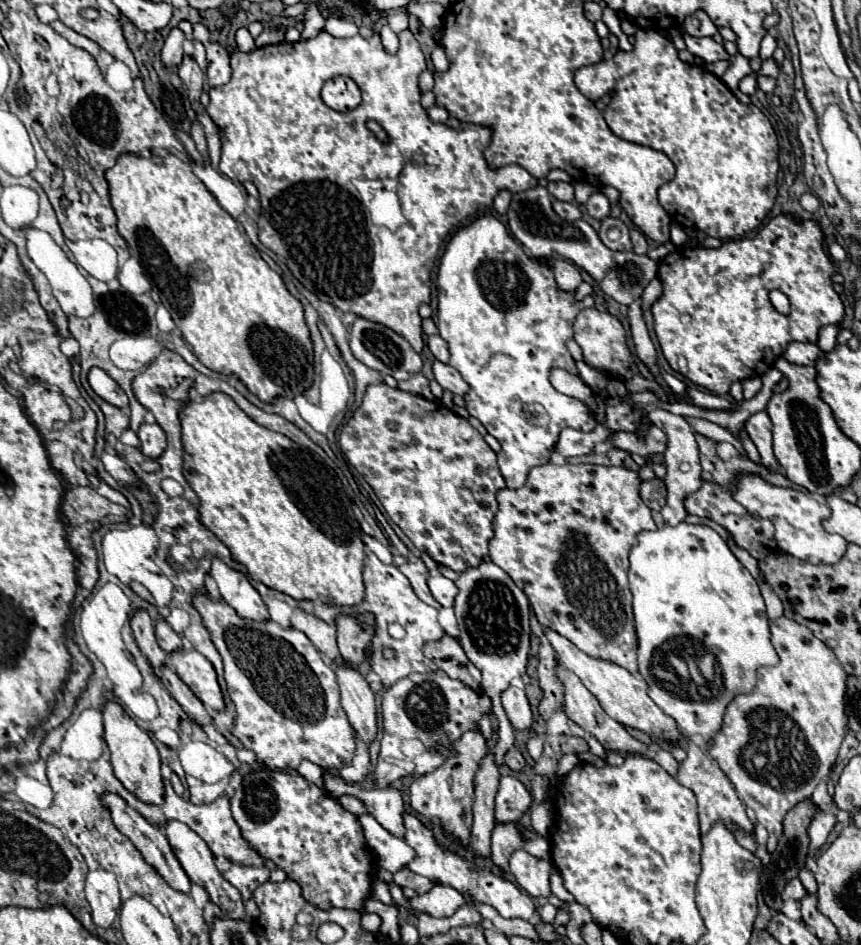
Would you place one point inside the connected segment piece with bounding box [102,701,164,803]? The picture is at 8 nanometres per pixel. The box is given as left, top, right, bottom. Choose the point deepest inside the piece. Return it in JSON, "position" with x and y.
{"position":[135,759]}

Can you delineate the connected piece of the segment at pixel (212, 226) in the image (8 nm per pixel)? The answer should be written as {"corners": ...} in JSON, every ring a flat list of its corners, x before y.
{"corners":[[122,155,118,159,118,163,106,173,106,179,110,183,110,199,112,199,114,213,118,217,118,231,120,231,120,235,126,239,130,255,140,261,140,265,144,267,146,275,160,289,162,305,170,311,176,327,180,329,184,341,192,347,194,355,212,371,218,371,222,375,228,375,228,373,236,375,264,403,274,403,276,397,290,397,290,399,294,399,296,395,304,395,306,389,314,381,314,353,312,353,310,331,308,331,306,321,304,321,304,307,302,307,302,303,294,295,290,295,290,291,286,289,282,277,268,267,268,263,258,255,258,251,254,247,250,247,250,243,238,231,238,223,218,205,218,201,212,197,212,193,206,189,206,185,192,173,190,165,184,163,182,159,178,159,176,155,168,155,164,161,162,159,158,161,158,159,152,159,152,157]]}

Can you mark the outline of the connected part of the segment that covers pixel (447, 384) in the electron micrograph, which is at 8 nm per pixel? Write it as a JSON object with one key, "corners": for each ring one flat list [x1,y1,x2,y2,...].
{"corners":[[436,361,434,363,434,375,436,375,436,381,444,389,450,389,454,395,466,395,468,393,468,383,464,383,464,379,460,377,460,373,454,367]]}

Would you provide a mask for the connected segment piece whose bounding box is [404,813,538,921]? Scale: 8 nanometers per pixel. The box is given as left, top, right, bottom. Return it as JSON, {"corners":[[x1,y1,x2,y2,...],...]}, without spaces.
{"corners":[[404,813,404,827,406,827,406,835,404,841,418,853,418,857,408,865,410,871,424,875,428,879,438,879,444,885,452,885,454,889,462,891,462,893,470,893,476,901,492,905,502,917,506,919,524,919,528,921,532,917,532,913,536,913,536,905,532,903,532,897,528,893,522,893,514,883,510,883,506,877,494,875,494,873,484,873,484,871,476,871,468,861,452,855,452,853,444,853,444,849,436,843,436,839,432,837,432,831,414,815]]}

